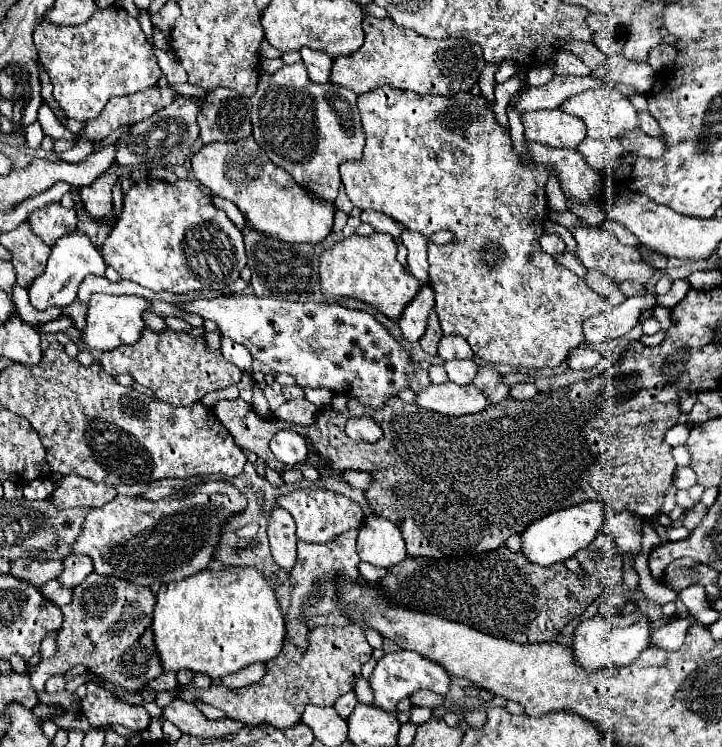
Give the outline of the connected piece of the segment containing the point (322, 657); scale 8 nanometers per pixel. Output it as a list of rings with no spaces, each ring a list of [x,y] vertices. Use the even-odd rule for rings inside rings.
[[[355,623],[347,627],[317,625],[309,629],[305,649],[297,649],[293,641],[285,639],[281,655],[267,663],[267,673],[261,681],[241,689],[227,689],[225,685],[211,685],[209,689],[189,689],[181,693],[181,699],[189,703],[201,699],[225,711],[227,717],[243,721],[245,725],[297,725],[301,721],[305,705],[333,705],[341,695],[353,691],[357,679],[361,679],[361,667],[371,659],[371,651],[373,649],[365,639],[363,629]]]

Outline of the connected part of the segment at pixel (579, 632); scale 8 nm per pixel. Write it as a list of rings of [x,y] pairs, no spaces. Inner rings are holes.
[[[633,611],[629,615],[615,615],[615,617],[603,617],[595,615],[591,619],[585,619],[577,625],[575,629],[575,639],[573,639],[573,649],[575,649],[575,659],[579,665],[587,669],[601,669],[609,665],[631,665],[645,649],[651,645],[651,623],[645,613]]]

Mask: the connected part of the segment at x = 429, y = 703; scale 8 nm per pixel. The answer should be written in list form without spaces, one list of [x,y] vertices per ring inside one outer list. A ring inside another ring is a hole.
[[[423,689],[423,691],[413,693],[409,699],[411,699],[413,705],[425,705],[425,707],[429,707],[429,709],[433,707],[433,691],[425,691],[425,689]]]

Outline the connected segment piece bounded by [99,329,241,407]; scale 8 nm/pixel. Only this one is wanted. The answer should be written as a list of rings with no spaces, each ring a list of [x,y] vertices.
[[[145,329],[141,339],[133,345],[123,345],[111,353],[103,353],[99,363],[107,369],[109,375],[131,375],[139,385],[149,387],[159,401],[165,401],[173,407],[193,405],[203,395],[237,385],[241,379],[241,369],[229,361],[219,351],[205,351],[205,339],[195,339],[185,333],[167,329],[163,333],[153,333]]]

